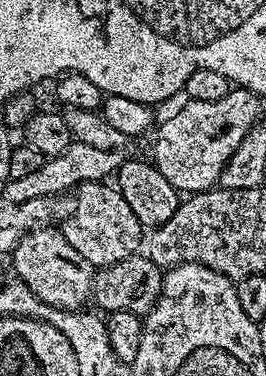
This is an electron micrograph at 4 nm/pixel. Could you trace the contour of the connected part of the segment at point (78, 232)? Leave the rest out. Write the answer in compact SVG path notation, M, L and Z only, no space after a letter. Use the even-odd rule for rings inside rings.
M105 181L82 183L76 188L76 195L73 212L66 217L65 224L60 224L59 230L67 237L71 246L79 249L79 253L87 262L100 269L138 254L140 247L137 246L140 243L142 246L143 243L143 228L135 213L131 213L127 201L123 201L116 186Z

